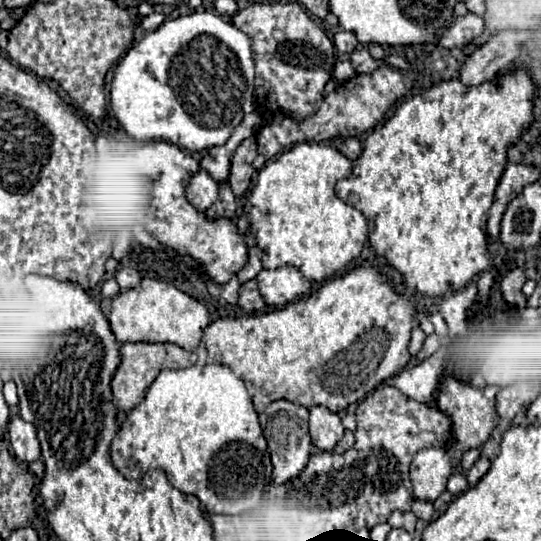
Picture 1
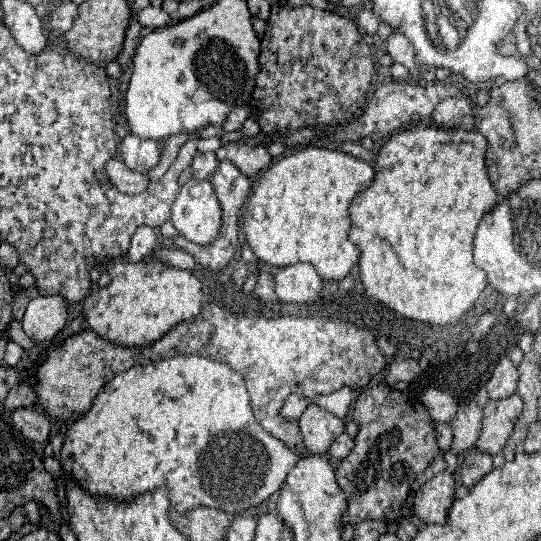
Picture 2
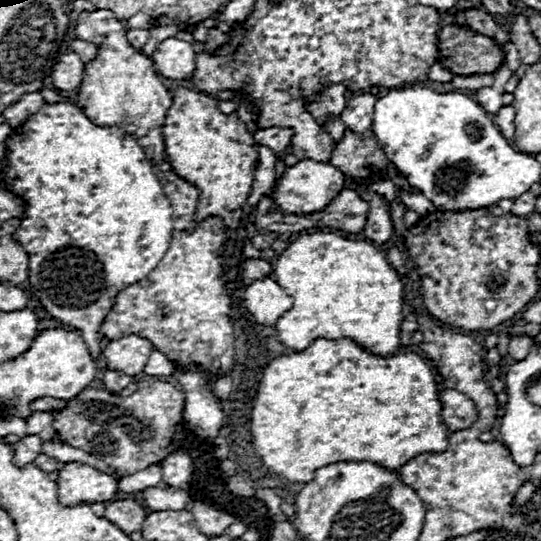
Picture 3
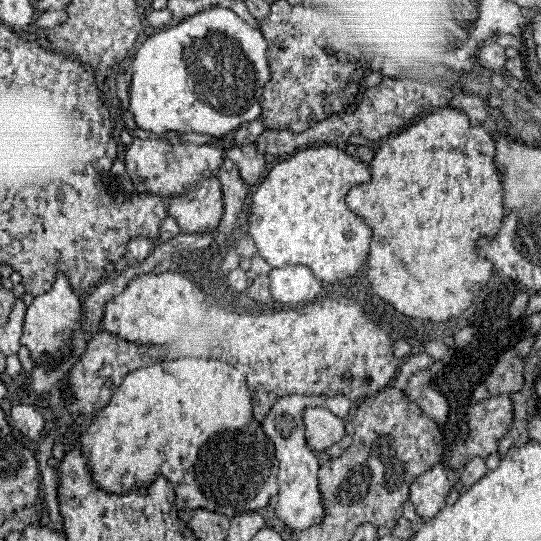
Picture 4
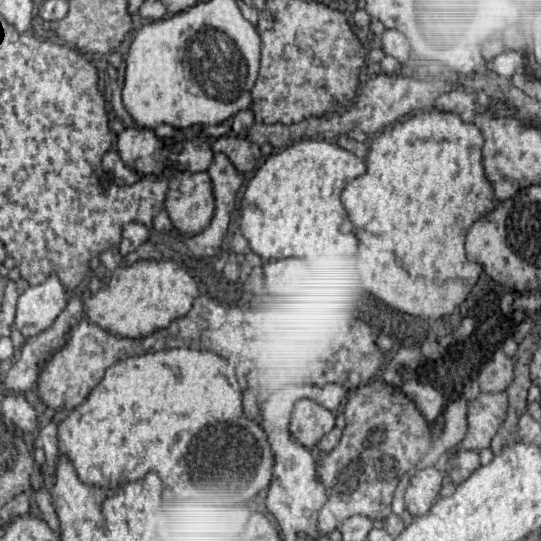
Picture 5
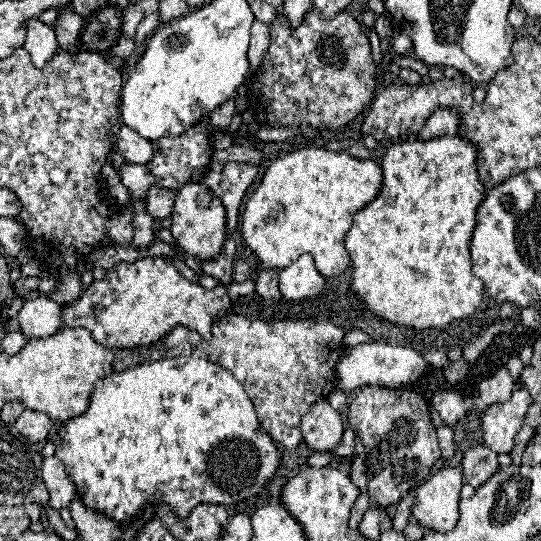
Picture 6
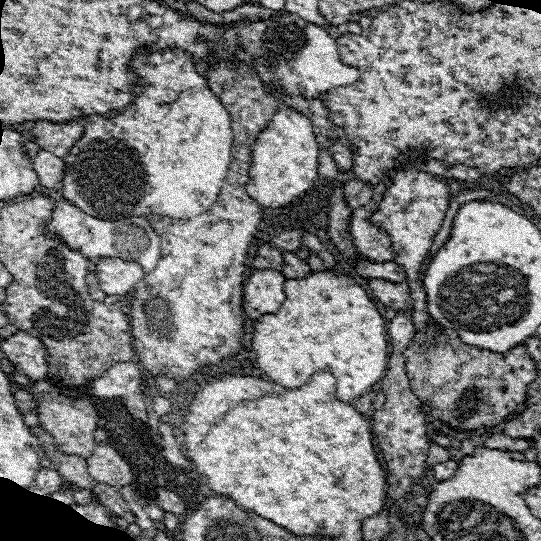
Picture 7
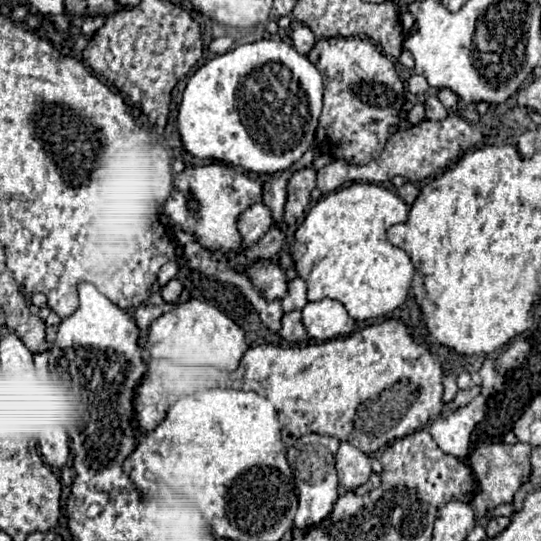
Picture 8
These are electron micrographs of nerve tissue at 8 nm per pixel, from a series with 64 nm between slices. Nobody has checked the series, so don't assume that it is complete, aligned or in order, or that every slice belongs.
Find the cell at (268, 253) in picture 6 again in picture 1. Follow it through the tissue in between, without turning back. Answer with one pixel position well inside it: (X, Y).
(297, 220)

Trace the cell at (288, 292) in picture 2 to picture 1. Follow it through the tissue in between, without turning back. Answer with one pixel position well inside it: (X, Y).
(279, 286)

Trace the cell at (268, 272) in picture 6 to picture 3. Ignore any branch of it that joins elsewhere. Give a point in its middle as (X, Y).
(258, 270)

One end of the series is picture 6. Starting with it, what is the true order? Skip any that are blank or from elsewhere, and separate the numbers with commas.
6, 3, 2, 5, 4, 7, 8, 1

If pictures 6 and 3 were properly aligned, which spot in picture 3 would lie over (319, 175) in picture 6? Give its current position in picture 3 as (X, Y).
(374, 297)

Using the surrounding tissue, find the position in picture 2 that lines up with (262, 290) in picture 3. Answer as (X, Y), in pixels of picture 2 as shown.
(288, 283)

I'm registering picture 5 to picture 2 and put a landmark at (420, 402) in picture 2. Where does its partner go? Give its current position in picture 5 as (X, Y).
(411, 397)

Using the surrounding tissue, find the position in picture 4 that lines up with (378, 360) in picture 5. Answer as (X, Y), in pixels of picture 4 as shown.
(387, 366)

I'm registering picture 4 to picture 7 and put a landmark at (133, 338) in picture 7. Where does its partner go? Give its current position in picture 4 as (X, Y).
(377, 393)

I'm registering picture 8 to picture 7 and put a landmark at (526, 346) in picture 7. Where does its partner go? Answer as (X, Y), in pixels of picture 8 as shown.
(308, 52)

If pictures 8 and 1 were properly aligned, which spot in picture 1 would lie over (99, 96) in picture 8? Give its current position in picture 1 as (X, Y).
(31, 88)

